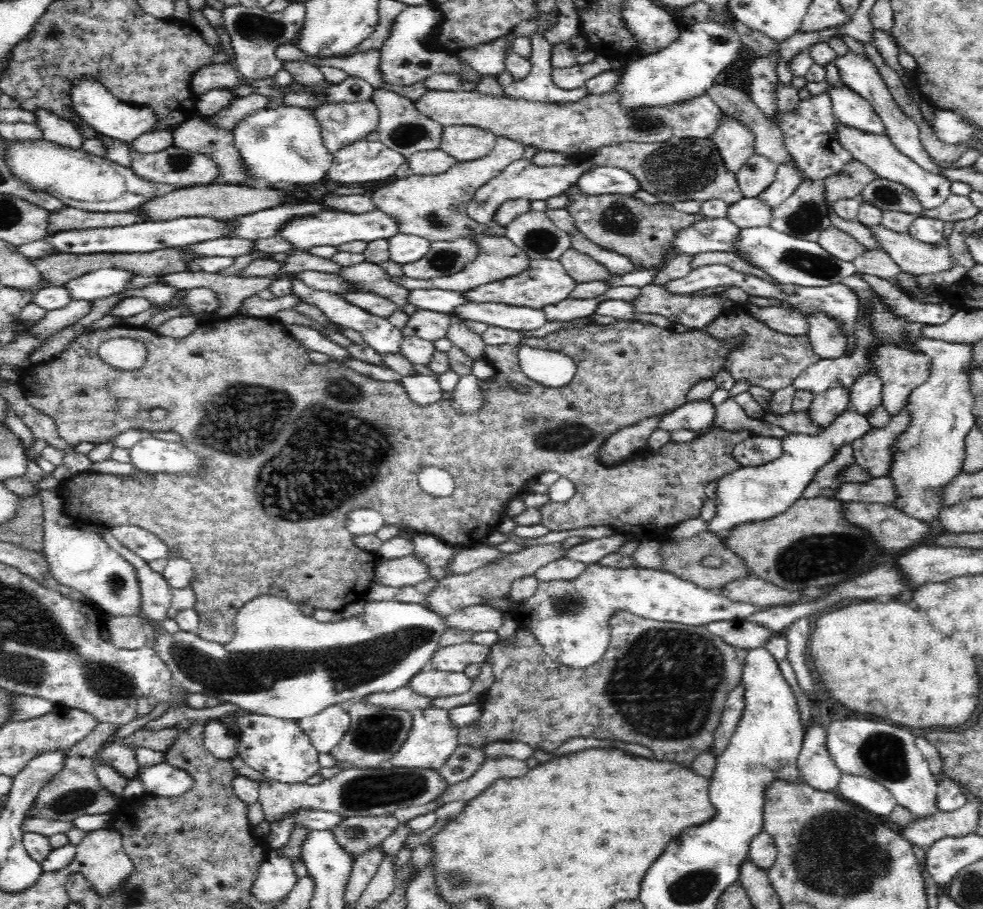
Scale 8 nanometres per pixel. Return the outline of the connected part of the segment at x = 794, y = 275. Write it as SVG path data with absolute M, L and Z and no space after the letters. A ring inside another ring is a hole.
M770 226L744 228L732 252L752 265L758 273L774 277L778 283L804 287L822 287L842 283L844 278L857 273L853 262L833 258L818 241L801 239Z

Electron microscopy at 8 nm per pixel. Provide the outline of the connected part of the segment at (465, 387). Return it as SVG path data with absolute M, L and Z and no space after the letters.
M472 373L461 376L455 390L446 397L460 413L475 413L486 406L486 399L479 384L480 381Z

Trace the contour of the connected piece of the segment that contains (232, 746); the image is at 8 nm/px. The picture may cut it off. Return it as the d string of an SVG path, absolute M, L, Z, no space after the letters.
M210 719L204 727L204 746L216 758L232 760L237 757L237 736L218 719Z

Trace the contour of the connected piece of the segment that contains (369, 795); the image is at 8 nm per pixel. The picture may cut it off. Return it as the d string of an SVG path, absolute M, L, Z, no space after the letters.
M389 765L378 768L348 768L340 774L324 780L317 786L284 784L267 780L259 784L259 802L265 813L265 820L276 823L299 809L338 812L345 817L378 817L394 815L400 808L422 806L436 801L449 785L432 769L408 769Z

